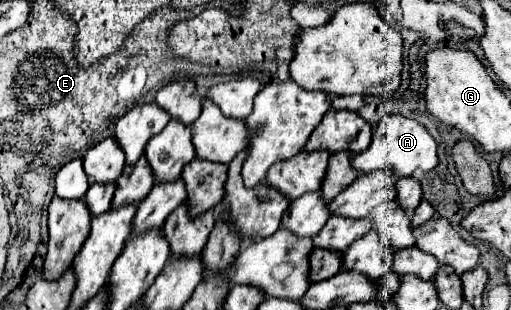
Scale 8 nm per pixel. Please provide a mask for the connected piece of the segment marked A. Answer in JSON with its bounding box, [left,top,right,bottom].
[353,114,439,178]

